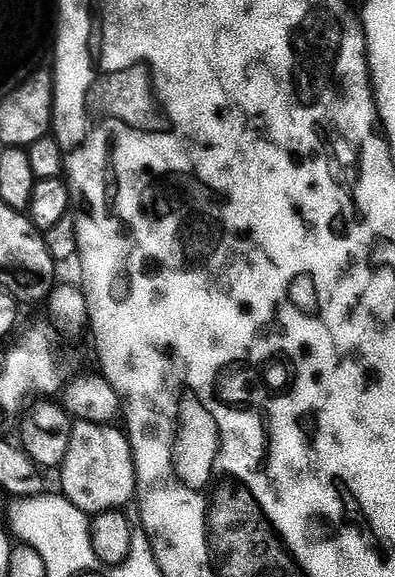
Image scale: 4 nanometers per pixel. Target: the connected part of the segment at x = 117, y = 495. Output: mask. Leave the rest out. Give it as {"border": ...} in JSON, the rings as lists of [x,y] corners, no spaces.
{"border":[[[79,420],[70,430],[68,455],[60,466],[61,492],[87,515],[122,509],[136,497],[134,452],[130,450],[130,438],[121,428],[114,428],[113,424]]]}

